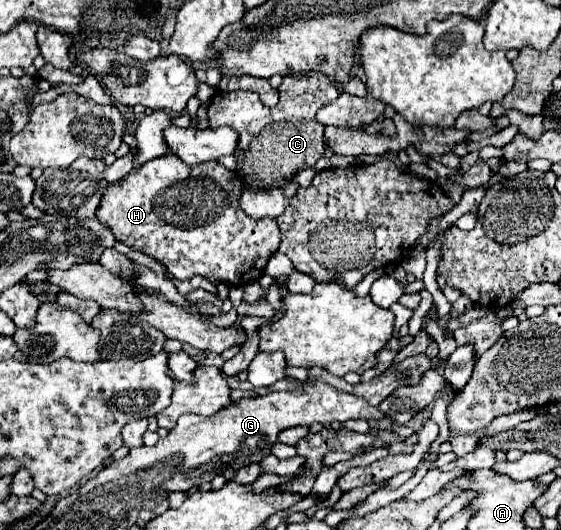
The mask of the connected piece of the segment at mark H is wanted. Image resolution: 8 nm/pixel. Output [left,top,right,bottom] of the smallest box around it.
[97,153,281,285]

